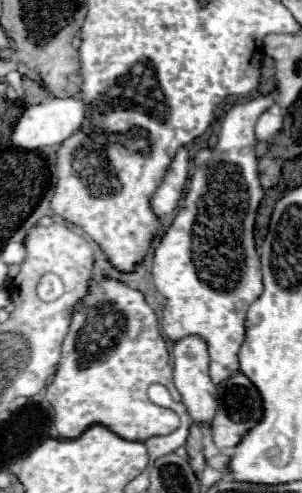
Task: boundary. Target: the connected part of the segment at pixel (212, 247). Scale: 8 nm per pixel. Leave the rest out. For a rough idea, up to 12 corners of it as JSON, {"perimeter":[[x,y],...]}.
{"perimeter":[[234,105],[196,153],[154,253],[162,331],[204,339],[210,377],[240,369],[260,297],[254,125]]}

